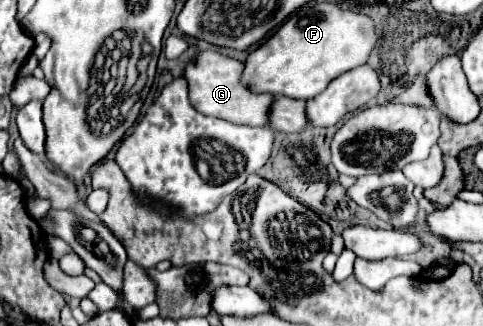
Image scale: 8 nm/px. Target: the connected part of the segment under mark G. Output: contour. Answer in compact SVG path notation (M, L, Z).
M204 51L196 57L196 63L186 67L184 77L188 79L190 85L190 103L194 105L194 109L198 109L202 115L212 115L212 117L220 117L220 119L228 119L228 121L236 121L236 123L244 123L244 125L268 125L270 121L270 105L274 103L274 95L266 95L266 93L252 93L250 89L246 89L246 85L242 85L240 77L242 77L242 69L244 63L238 59L230 59L226 55L220 55L218 51Z

